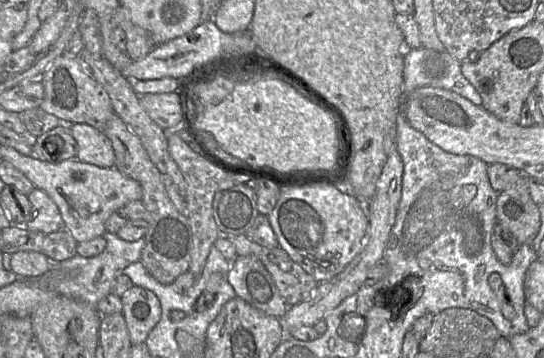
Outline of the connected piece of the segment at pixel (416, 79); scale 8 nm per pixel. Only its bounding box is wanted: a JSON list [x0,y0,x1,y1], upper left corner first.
[404,47,482,106]

